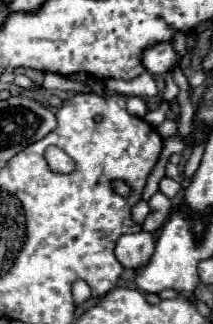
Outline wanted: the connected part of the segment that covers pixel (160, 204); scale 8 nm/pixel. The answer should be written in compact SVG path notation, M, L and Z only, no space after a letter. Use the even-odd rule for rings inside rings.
M157 192L151 200L149 200L149 206L151 206L151 212L149 212L149 216L147 216L147 220L143 222L143 232L151 232L151 234L155 234L163 224L165 224L165 220L169 218L169 214L171 214L171 200L165 196L165 194L161 194L161 192Z

